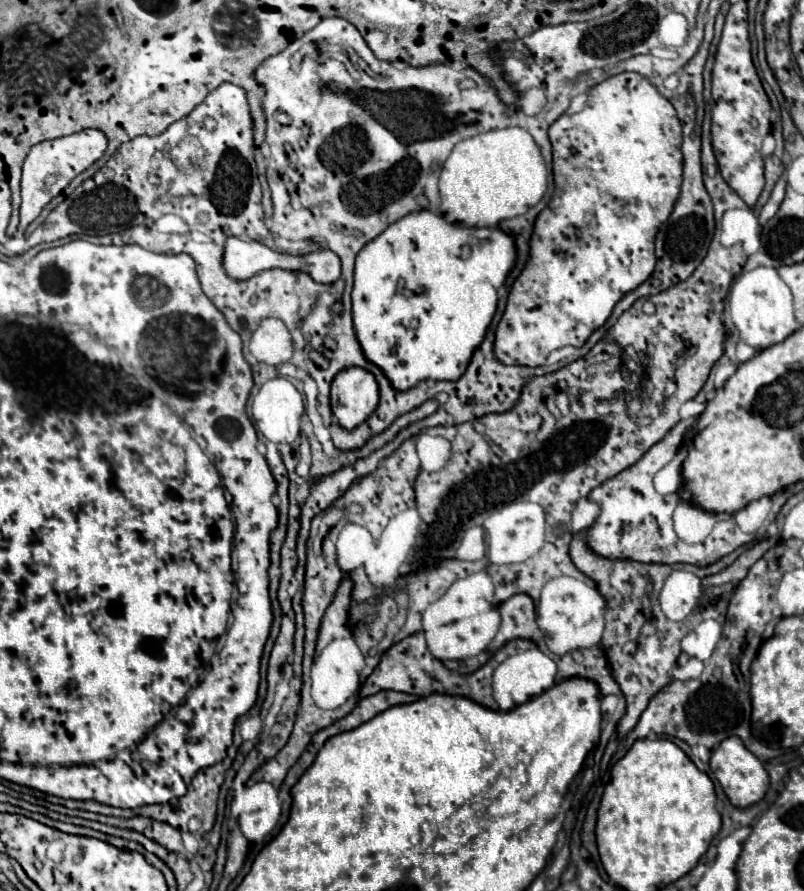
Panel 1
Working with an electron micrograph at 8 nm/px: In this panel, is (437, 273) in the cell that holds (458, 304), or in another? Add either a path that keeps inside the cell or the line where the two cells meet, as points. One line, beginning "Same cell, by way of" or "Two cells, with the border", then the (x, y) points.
Same cell, by way of (442, 290)

